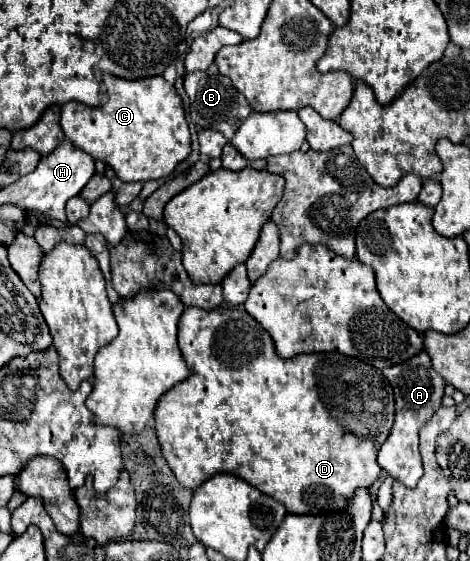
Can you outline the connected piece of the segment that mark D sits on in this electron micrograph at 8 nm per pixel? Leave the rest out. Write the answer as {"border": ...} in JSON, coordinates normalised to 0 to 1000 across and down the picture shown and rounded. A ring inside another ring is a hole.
{"border":[[[398,549],[381,570],[381,620],[398,642],[406,670],[389,684],[360,695],[338,713],[338,720],[330,727],[330,766],[334,766],[343,806],[355,820],[355,827],[364,831],[381,863],[389,863],[394,870],[415,873],[415,870],[423,870],[423,863],[432,863],[432,856],[449,852],[453,845],[483,841],[483,845],[500,845],[500,848],[526,856],[534,866],[551,870],[560,881],[594,891],[611,906],[615,916],[674,920],[674,916],[734,909],[738,898],[747,895],[747,884],[755,884],[755,873],[764,873],[764,870],[785,873],[789,863],[798,856],[806,856],[811,831],[802,827],[802,806],[806,806],[811,791],[823,784],[832,759],[836,759],[836,745],[840,745],[836,692],[806,656],[794,656],[794,652],[768,645],[764,638],[730,635],[717,627],[636,631],[628,638],[606,642],[585,627],[572,592],[543,567],[534,567],[517,549],[457,549],[457,556],[432,556],[428,549]]]}

